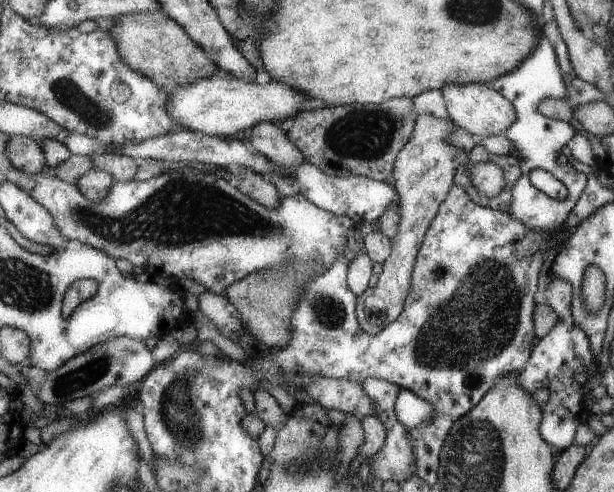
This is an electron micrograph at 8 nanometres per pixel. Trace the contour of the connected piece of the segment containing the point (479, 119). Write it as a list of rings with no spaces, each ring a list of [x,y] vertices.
[[[488,83],[447,84],[443,86],[441,93],[445,100],[447,118],[456,127],[460,127],[477,139],[499,135],[517,119],[512,103],[499,91],[492,90]]]

